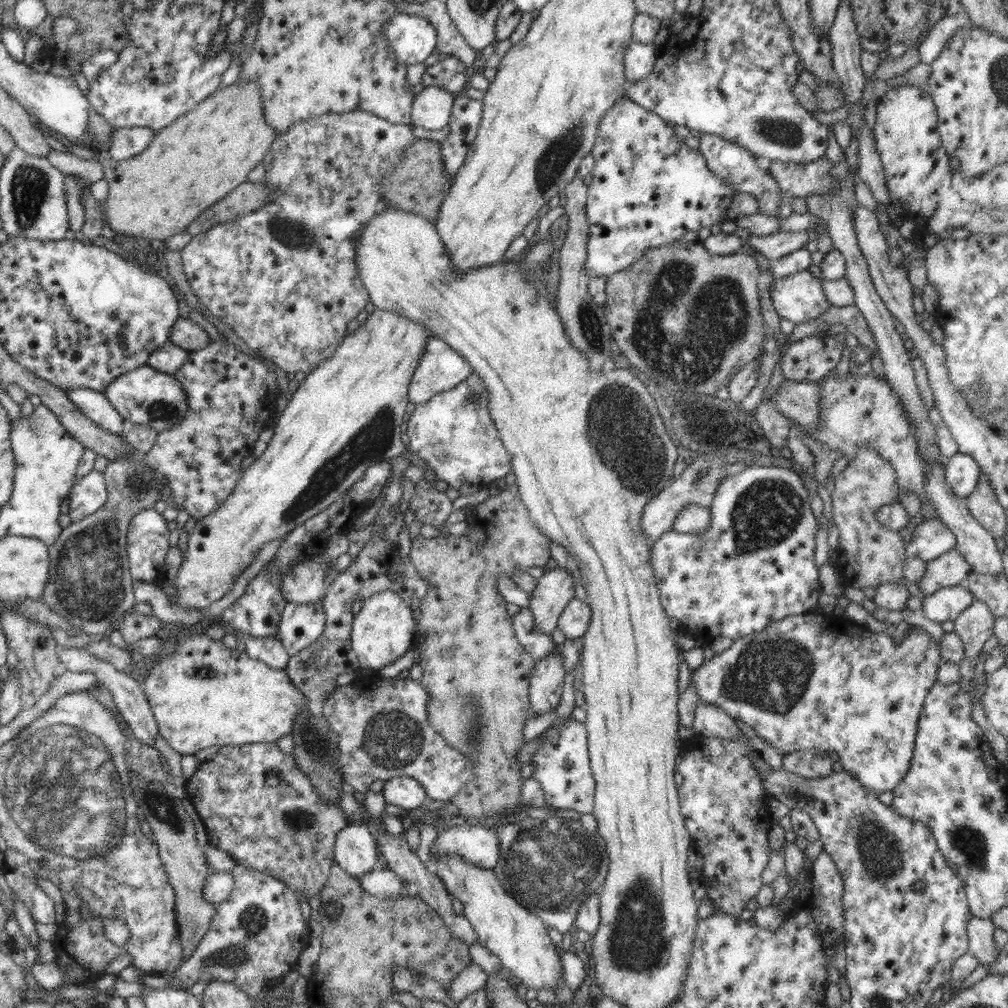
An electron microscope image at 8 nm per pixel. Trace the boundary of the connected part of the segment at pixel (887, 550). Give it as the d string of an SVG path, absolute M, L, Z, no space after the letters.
M859 449L845 470L835 477L832 497L832 520L839 532L838 556L834 567L844 586L861 591L866 586L878 588L884 583L896 583L903 578L907 536L900 531L886 529L876 521L882 506L899 503L900 491L896 473L885 458L875 450Z

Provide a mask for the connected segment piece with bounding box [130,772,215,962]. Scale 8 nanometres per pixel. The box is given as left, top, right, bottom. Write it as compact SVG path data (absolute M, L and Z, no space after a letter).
M130 774L131 796L136 799L140 815L148 822L152 839L157 844L159 857L176 895L175 915L182 945L183 962L195 951L201 938L208 932L215 913L215 904L203 897L203 886L211 872L204 851L196 843L196 830L190 815L184 811L182 800L171 797L160 782L144 781L138 774Z

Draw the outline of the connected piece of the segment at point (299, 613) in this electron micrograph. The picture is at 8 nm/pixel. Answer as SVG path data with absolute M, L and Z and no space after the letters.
M288 601L281 614L277 640L288 654L298 654L322 636L326 619L322 603Z

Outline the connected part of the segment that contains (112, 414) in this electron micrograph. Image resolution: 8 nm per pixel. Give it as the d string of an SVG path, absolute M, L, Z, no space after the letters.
M78 388L66 390L68 398L90 419L104 430L118 435L127 429L127 422L110 404L103 392Z

